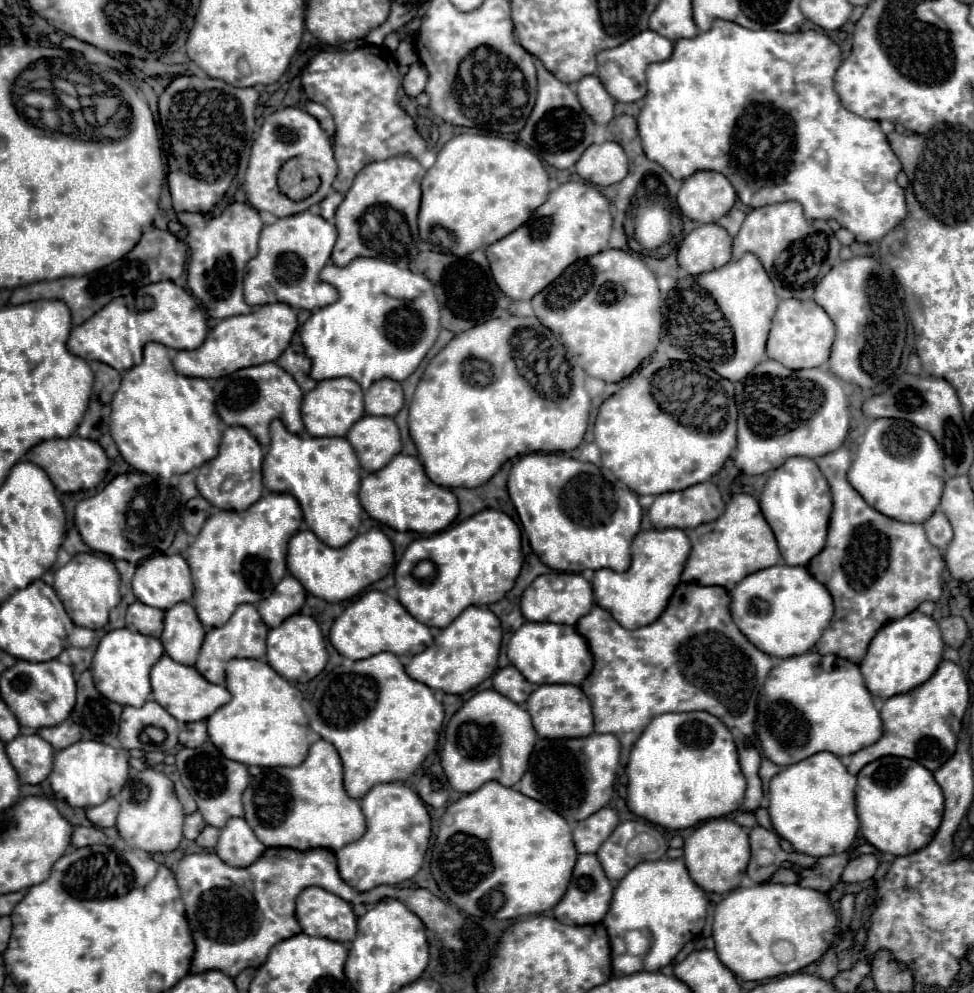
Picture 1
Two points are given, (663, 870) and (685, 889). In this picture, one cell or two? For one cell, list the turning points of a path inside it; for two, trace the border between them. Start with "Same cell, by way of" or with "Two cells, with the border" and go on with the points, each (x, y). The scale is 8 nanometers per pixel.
Same cell, by way of (672, 879)

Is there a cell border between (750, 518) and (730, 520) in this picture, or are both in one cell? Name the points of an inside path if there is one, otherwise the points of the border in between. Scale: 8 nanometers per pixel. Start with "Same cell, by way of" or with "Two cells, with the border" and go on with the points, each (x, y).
Same cell, by way of (739, 515)

